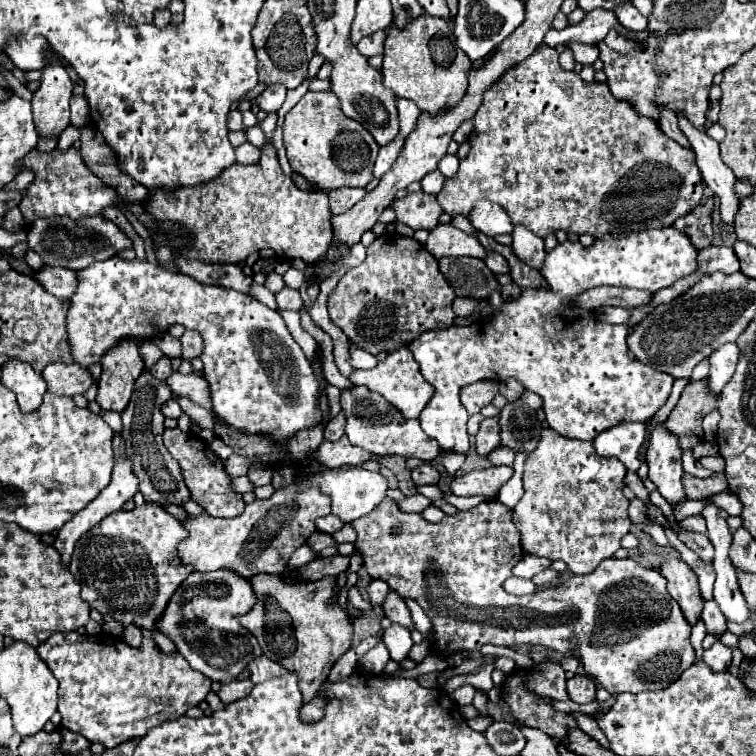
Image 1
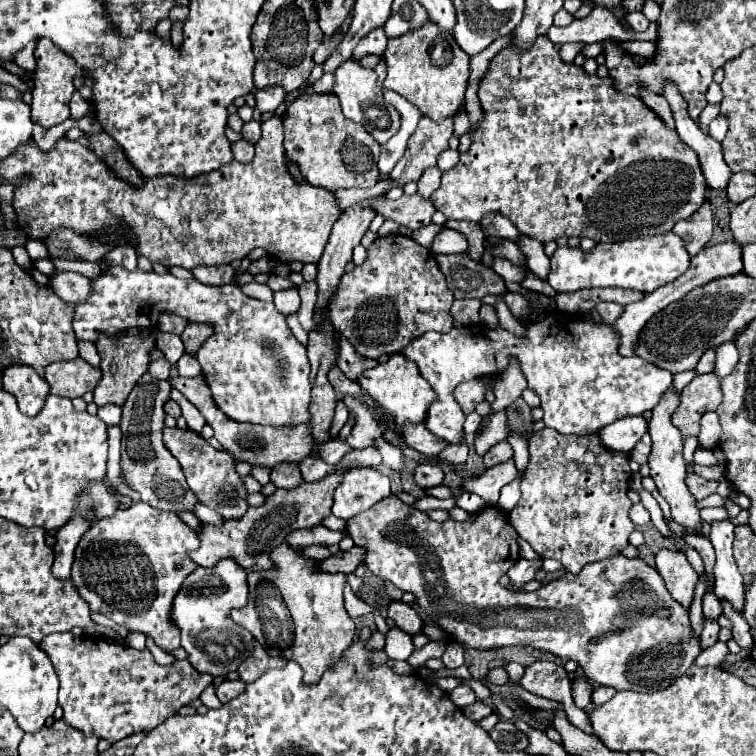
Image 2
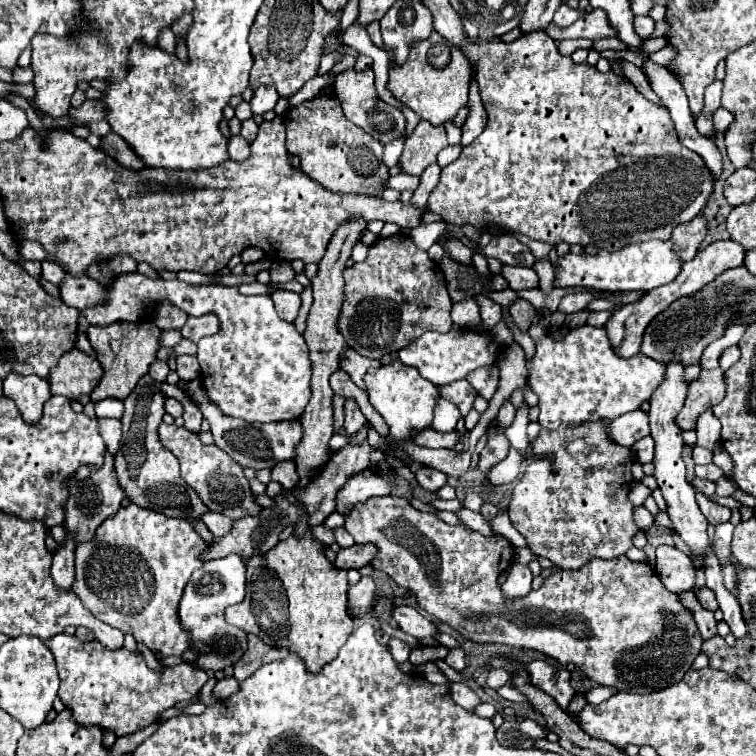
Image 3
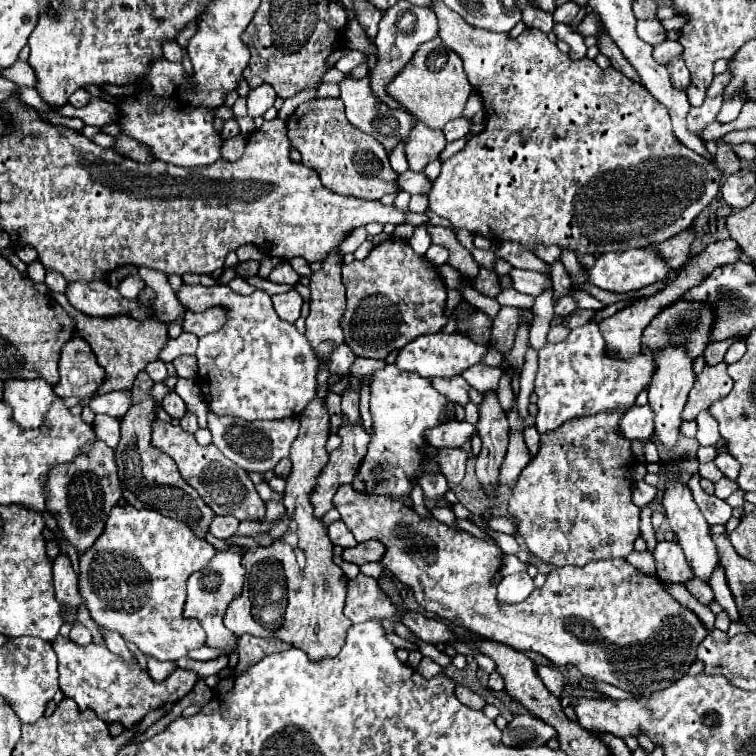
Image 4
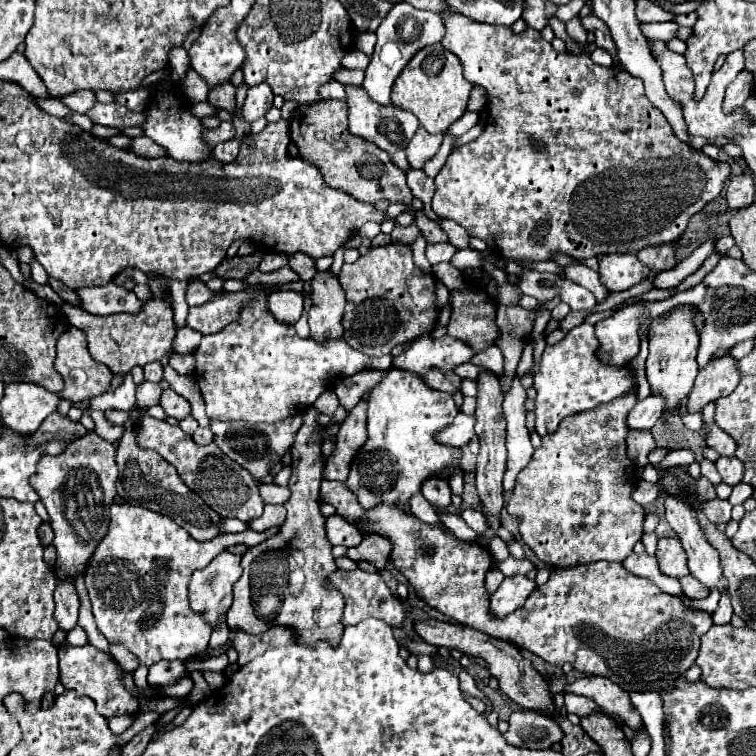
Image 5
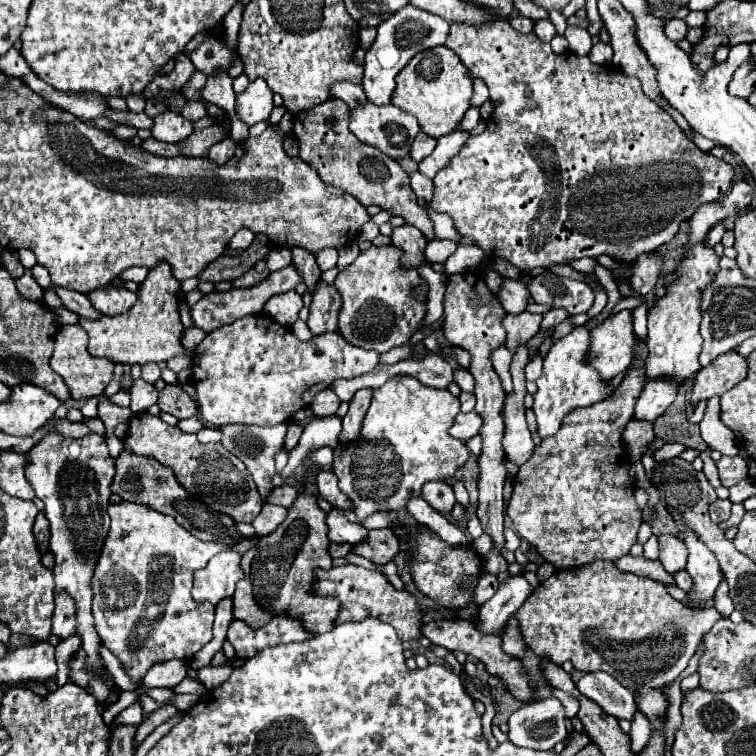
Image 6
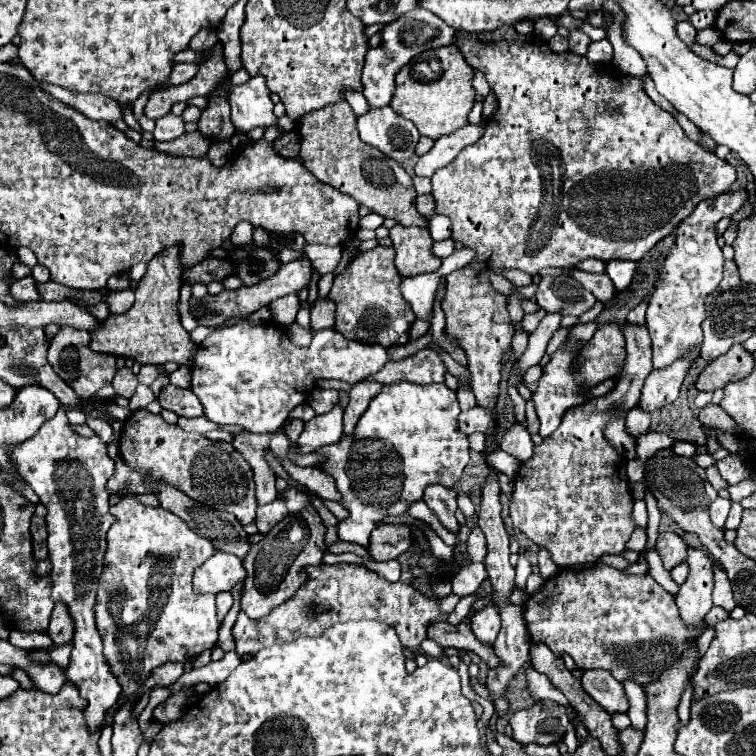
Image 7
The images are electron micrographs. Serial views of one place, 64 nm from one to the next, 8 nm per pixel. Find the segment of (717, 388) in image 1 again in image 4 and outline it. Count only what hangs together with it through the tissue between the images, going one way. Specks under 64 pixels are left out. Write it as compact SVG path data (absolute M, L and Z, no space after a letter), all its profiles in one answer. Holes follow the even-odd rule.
M740 340L740 342L736 342L736 344L732 344L732 346L728 348L728 352L726 352L726 356L724 356L724 362L726 362L726 364L734 364L734 362L738 362L738 360L742 358L744 352L746 352L746 344L744 344L744 340Z

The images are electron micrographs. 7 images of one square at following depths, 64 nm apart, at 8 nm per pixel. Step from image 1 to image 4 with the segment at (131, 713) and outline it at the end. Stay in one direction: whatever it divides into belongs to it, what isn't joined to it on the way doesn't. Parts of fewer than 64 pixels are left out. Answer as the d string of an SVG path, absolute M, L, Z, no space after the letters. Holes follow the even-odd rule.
M58 636L52 642L52 648L58 656L58 672L60 672L60 690L66 698L76 700L78 710L86 712L92 710L100 720L106 724L122 724L124 730L134 728L144 720L144 716L152 710L162 708L168 702L182 700L194 684L200 680L200 676L192 670L176 668L166 680L154 682L150 674L140 668L140 664L124 664L120 656L112 654L106 646L100 644L88 644L78 646L70 638Z

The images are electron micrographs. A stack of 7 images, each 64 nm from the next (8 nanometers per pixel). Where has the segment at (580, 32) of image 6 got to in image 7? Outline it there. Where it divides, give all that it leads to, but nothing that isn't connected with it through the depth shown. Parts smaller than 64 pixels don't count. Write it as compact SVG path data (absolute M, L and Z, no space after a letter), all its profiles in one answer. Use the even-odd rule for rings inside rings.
M572 30L568 37L569 51L574 52L580 56L584 56L587 53L588 46L591 43L590 38L579 30Z

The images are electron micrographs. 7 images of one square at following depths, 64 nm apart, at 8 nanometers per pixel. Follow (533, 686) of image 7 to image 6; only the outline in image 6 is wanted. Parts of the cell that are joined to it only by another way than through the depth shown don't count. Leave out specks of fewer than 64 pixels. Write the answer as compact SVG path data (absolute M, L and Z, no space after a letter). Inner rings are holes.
M556 688L552 690L552 694L564 704L568 718L572 718L572 716L578 714L578 708L580 708L580 706L578 706L578 700L576 700L574 696L568 696L568 692L560 692L560 690L556 690Z

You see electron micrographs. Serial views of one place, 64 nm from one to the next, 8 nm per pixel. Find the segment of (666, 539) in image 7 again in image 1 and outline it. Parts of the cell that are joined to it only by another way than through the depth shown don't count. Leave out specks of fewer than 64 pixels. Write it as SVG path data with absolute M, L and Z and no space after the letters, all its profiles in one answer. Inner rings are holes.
M670 560L662 564L662 576L668 580L670 596L680 604L690 626L694 626L704 608L704 600L700 596L696 574L690 570L686 562Z

